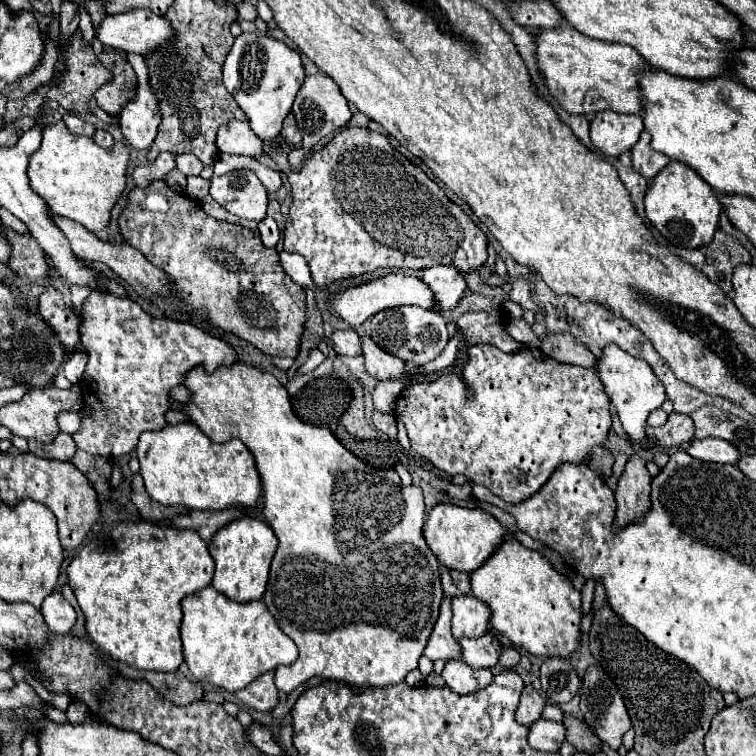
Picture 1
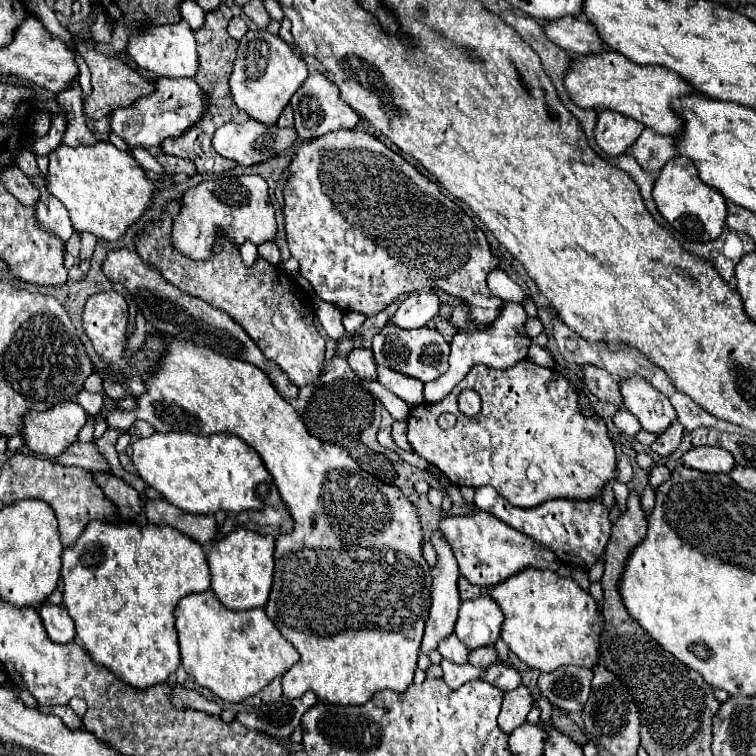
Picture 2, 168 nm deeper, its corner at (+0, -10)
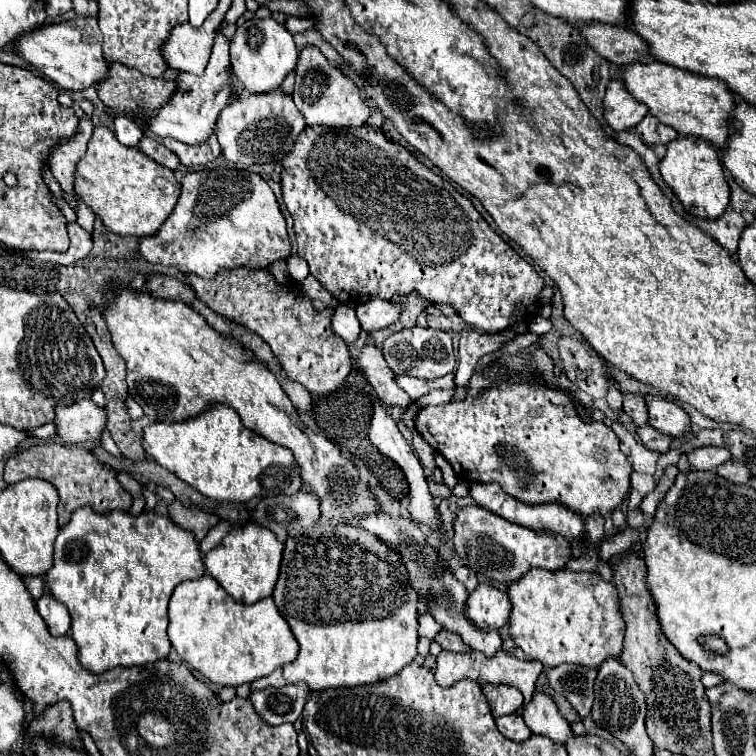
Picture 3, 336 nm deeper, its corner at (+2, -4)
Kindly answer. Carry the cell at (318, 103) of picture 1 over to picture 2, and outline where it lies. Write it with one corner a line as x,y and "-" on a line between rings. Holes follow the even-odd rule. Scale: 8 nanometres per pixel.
312,72
306,82
302,84
300,92
296,92
290,100
290,106
294,110
294,124
296,124
296,132
298,138
304,142
310,142
312,138
324,136
328,132
334,130
352,130
358,124
358,114
340,100
340,92
336,88
334,82
330,82
324,74
320,72

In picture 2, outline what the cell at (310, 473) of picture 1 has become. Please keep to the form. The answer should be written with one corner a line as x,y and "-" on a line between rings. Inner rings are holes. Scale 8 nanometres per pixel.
164,334
164,338
168,340
168,354
162,358
158,370
154,372
152,378
148,378
146,386
148,386
148,392
138,396
138,408
134,412
108,412
106,416
106,422
108,426
116,428
116,430
122,430
126,432
134,420
146,420
148,424
152,424
156,428
156,432
192,432
192,434
220,434
220,432
226,432
226,434
234,434
238,438
242,438
248,446
252,446
266,470
272,474
274,478
274,484
280,492
280,498
284,502
284,508
290,512
290,518
294,520
292,524
292,534
280,534
276,538
276,550
274,550
274,584
272,584
272,590
270,590
270,598
266,602
266,614
268,618
274,622
274,626
280,630
280,634
284,638
288,638
294,648
298,650
300,654
300,662
294,664
284,676
282,676
282,690
284,690
284,696
294,700
298,696
302,696
304,692
312,690
320,700
324,702
330,702
330,704
366,704
366,700
370,700
376,692
380,690
396,690
396,692
404,692
410,684
412,684
412,678
414,678
414,672
416,672
416,660
418,660
418,650
420,650
420,644
422,644
422,636
424,636
424,624
428,620
428,608
432,604
430,596
432,596
432,574
430,574
430,566
426,564
424,556
422,556
422,542
424,542
424,532
422,532
422,524
420,524
420,514
418,514
418,508
402,494
402,490
394,484
384,484
380,478
364,472
356,460
350,458
350,454
338,446
338,444
330,444
330,442
322,442
314,436
308,434
304,422
300,420
298,412
294,410
292,404
288,404
278,392
276,388
272,386
270,378
260,370
256,368
254,364
248,364
248,362
242,362
242,360
232,360
232,358
226,358
210,348
204,348
204,346
196,346
192,342
186,342
186,340
180,340
180,338
168,338

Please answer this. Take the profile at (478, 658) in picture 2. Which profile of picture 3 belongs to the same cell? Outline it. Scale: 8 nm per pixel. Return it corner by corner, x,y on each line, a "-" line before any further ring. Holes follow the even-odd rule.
440,630
438,632
438,638
434,638
444,650
450,650
450,652
462,652
462,650
470,650
462,638
456,634
456,632
450,632
450,630

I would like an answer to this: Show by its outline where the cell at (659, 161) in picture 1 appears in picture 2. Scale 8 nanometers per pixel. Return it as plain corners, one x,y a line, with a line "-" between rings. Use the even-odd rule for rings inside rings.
644,128
640,138
632,146
632,156
636,158
644,172
658,176
662,166
674,156
672,142
674,142
672,136
662,136
652,132
650,128

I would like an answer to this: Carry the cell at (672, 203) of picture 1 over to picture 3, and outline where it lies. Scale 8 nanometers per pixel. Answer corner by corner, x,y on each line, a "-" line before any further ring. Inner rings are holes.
678,136
674,142
670,142
668,152
660,162
660,172
690,214
700,218
718,218
726,210
730,202
730,186
724,178
720,152
704,138

